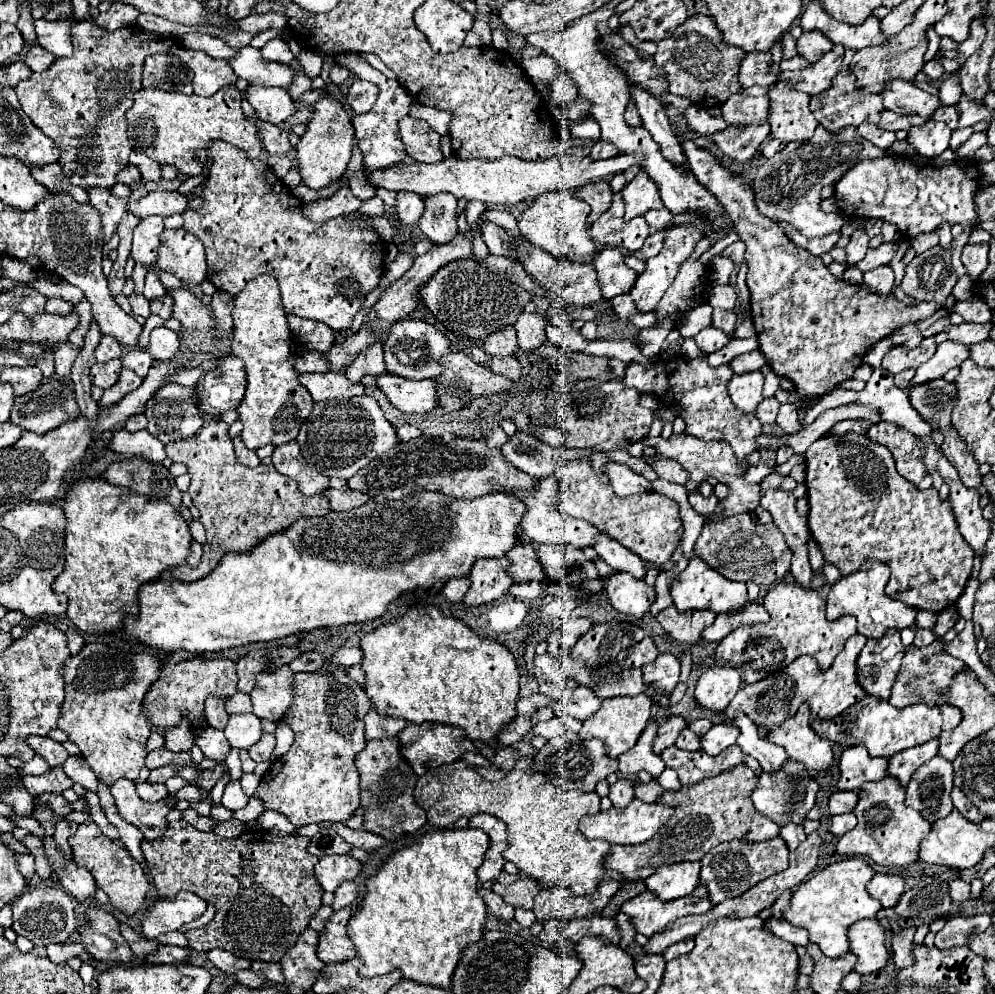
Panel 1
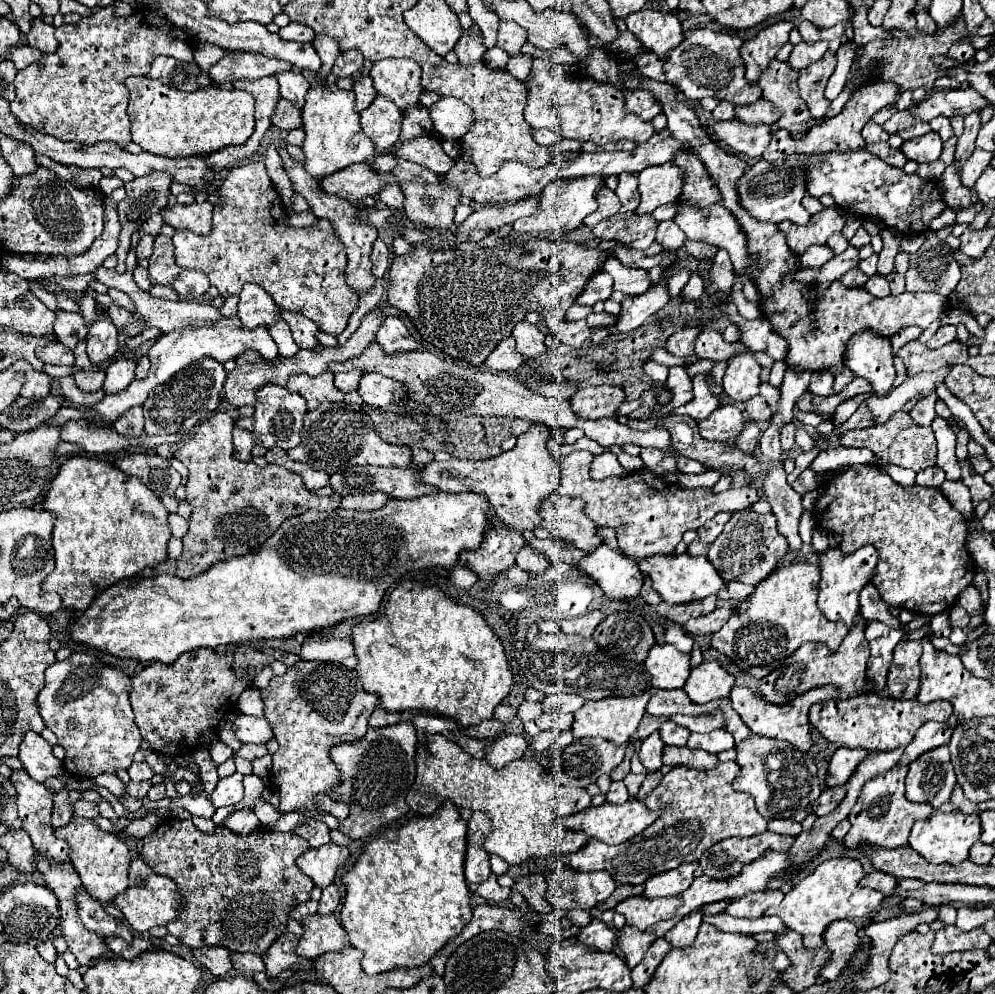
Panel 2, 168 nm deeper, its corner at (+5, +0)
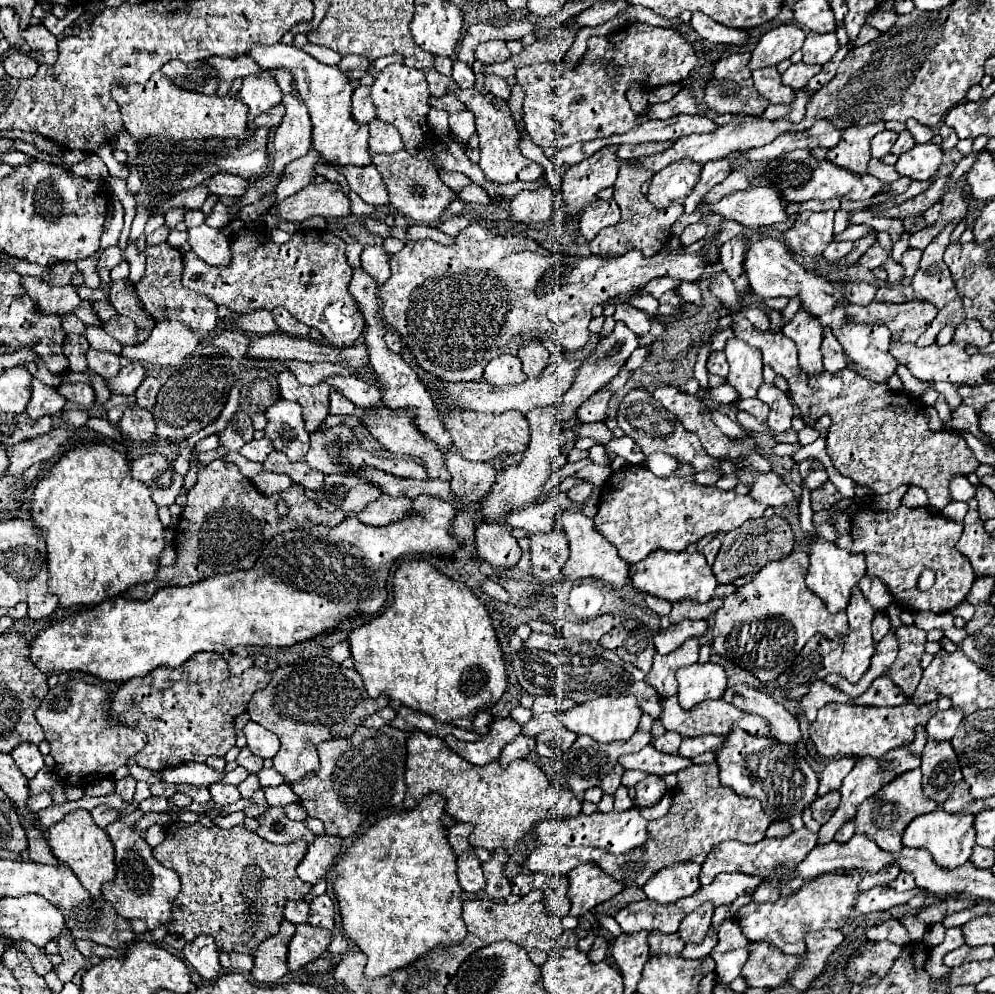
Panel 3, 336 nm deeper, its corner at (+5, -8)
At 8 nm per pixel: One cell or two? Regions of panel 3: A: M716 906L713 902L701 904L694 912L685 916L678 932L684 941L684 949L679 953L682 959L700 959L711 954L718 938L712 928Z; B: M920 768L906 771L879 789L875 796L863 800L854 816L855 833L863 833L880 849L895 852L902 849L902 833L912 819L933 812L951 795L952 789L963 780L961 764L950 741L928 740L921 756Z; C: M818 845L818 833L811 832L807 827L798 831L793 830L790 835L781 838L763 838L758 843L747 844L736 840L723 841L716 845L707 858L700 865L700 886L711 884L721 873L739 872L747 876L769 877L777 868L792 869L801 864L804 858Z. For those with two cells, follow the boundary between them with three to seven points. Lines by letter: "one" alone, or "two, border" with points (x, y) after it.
A: two, border (711, 928), (698, 942), (687, 942), (684, 944)
B: two, border (920, 767), (922, 791), (938, 806)
C: one

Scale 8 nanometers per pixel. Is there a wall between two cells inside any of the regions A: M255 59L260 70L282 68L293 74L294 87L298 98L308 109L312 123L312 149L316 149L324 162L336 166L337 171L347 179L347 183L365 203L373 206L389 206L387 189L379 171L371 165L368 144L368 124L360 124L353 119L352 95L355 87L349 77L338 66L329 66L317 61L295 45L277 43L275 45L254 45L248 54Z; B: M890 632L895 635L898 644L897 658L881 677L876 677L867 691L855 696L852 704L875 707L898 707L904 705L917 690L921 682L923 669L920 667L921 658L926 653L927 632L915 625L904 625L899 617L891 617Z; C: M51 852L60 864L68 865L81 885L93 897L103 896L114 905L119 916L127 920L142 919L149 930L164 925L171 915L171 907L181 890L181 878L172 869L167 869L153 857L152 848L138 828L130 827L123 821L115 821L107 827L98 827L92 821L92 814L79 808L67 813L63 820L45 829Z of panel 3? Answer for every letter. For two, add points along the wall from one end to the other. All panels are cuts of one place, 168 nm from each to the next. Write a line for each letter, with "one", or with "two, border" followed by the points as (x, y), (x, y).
A: two, border (370, 165), (350, 163), (338, 164), (336, 166)
B: two, border (883, 674), (886, 674), (909, 698)
C: two, border (104, 828), (113, 848), (115, 870), (114, 875), (101, 886), (102, 895)

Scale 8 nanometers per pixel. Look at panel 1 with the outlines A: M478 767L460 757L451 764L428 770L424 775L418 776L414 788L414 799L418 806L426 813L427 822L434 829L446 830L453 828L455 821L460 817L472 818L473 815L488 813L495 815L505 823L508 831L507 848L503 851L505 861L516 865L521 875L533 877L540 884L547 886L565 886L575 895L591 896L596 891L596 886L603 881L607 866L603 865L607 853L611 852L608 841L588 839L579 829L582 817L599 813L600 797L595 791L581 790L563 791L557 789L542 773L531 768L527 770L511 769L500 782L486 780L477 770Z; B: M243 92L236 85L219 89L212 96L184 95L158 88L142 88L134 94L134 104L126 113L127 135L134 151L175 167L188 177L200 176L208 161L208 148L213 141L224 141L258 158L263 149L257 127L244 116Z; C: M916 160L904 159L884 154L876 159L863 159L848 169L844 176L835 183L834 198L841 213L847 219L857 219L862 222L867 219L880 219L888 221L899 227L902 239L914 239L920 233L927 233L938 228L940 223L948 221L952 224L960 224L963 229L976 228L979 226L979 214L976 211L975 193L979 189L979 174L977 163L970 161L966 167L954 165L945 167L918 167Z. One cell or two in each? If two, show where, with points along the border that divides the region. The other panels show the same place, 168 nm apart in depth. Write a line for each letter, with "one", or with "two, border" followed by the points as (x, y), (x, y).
A: one
B: one
C: one

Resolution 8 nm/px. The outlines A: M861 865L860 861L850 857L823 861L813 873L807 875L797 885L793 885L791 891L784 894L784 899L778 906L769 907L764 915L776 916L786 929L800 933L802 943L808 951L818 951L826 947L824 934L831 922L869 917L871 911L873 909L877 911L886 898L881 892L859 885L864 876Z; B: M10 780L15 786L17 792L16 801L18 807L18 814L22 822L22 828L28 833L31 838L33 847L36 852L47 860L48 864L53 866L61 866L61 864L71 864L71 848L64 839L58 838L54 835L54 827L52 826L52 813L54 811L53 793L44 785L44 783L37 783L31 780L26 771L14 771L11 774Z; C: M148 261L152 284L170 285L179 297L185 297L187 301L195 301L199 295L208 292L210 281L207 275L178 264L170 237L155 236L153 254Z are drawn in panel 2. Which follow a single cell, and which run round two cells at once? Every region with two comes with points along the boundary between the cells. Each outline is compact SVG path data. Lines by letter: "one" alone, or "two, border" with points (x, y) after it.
A: one
B: one
C: one

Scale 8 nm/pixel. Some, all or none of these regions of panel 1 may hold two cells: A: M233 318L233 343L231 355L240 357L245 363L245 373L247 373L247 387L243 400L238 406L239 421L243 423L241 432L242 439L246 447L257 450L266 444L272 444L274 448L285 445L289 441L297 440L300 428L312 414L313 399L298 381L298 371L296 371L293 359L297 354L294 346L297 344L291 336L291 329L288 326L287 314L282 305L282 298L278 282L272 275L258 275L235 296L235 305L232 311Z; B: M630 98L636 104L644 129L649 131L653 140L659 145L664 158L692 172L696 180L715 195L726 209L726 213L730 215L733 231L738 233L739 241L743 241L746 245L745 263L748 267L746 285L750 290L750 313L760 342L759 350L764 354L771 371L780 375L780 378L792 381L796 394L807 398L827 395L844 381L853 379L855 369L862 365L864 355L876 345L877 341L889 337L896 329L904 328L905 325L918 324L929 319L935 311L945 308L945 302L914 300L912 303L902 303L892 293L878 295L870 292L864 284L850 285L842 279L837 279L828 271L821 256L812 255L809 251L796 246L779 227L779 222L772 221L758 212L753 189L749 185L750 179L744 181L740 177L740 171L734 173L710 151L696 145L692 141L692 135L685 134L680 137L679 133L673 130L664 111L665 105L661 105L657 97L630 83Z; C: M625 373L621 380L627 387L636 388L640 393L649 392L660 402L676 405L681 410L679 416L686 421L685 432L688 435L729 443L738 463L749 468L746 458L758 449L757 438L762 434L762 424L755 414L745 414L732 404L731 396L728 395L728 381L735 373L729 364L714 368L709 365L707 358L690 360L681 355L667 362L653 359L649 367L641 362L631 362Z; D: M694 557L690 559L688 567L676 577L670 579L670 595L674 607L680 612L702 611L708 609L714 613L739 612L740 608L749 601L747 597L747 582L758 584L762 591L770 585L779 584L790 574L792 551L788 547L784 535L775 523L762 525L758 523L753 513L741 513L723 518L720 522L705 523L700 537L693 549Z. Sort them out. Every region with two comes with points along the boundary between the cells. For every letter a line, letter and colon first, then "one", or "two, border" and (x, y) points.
A: one
B: two, border (681, 137), (680, 145), (689, 170)
C: one
D: two, border (694, 556), (699, 556), (709, 566), (727, 578), (745, 583)

